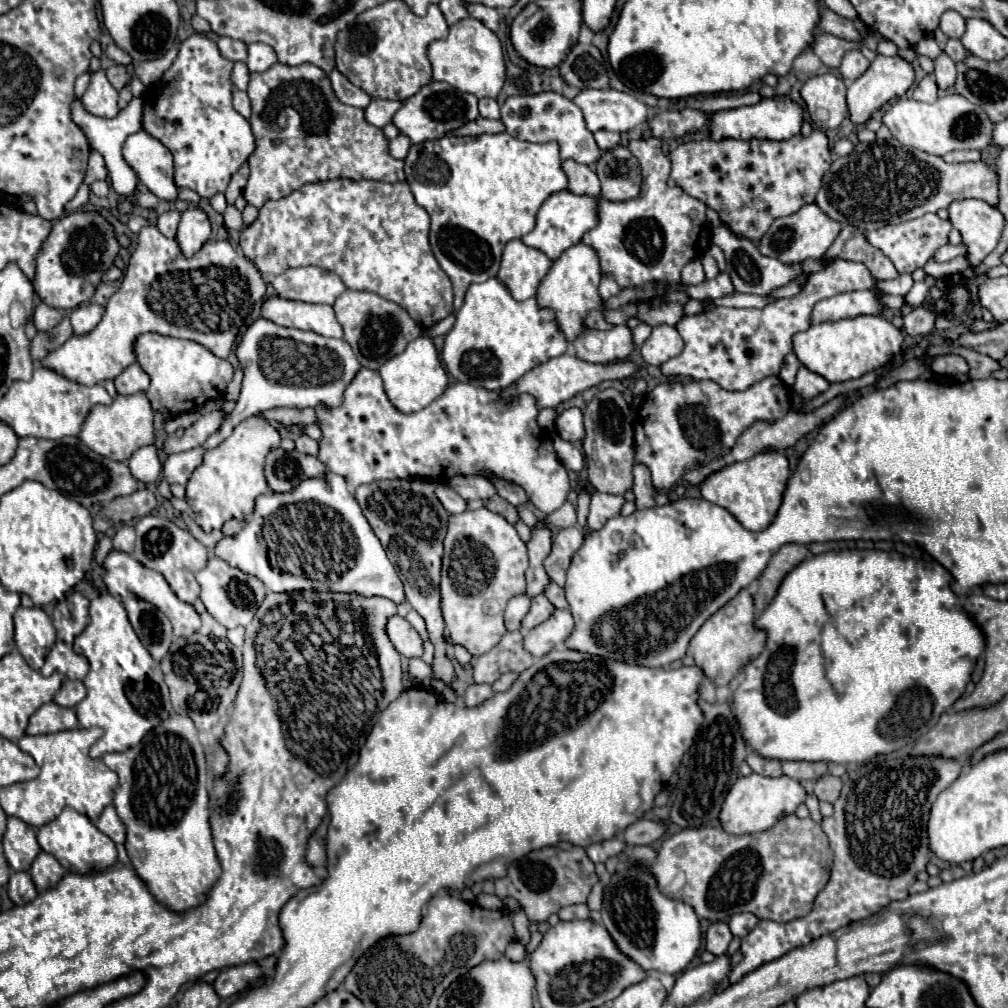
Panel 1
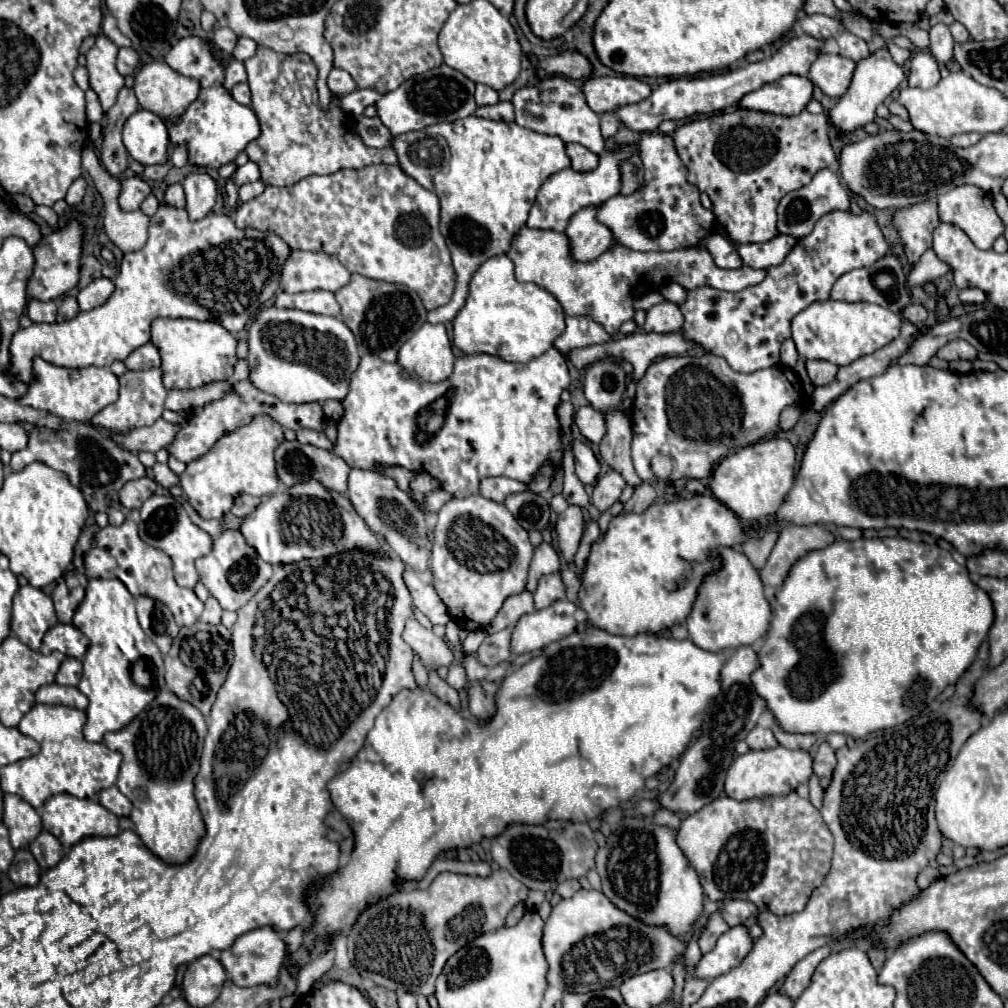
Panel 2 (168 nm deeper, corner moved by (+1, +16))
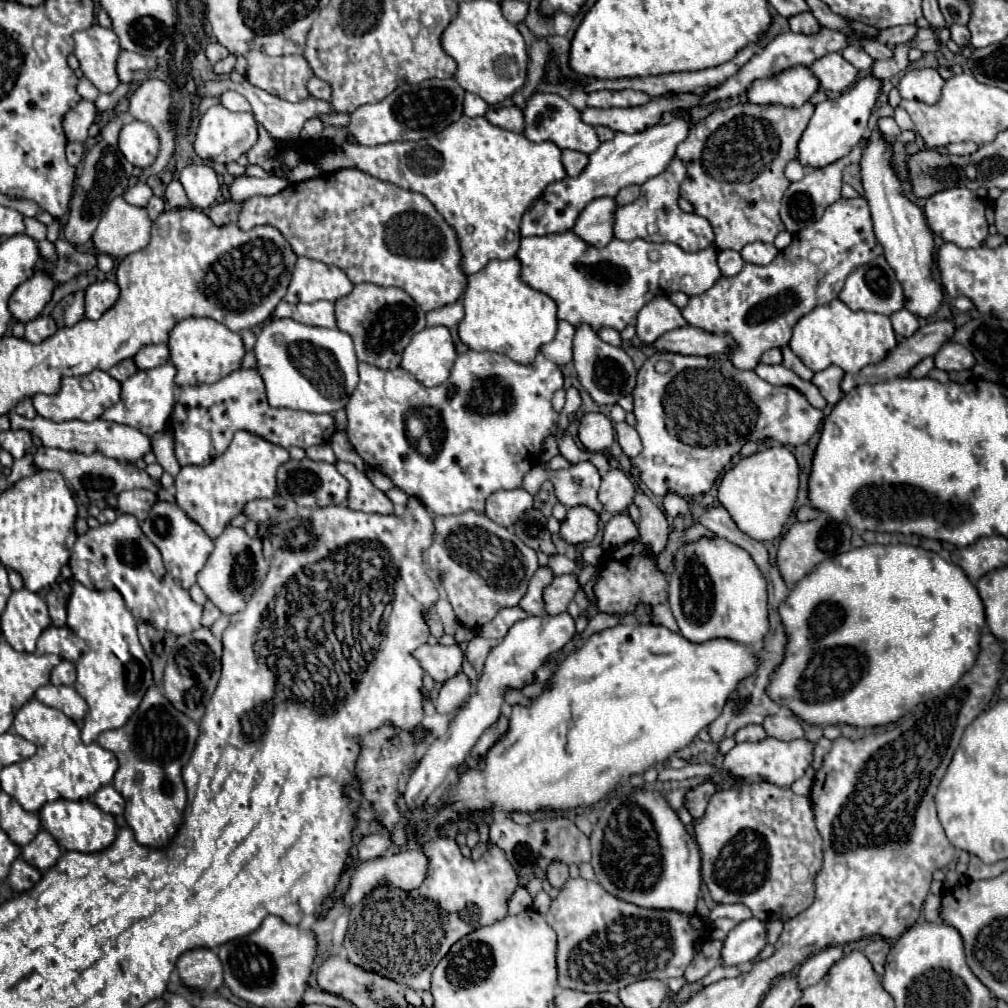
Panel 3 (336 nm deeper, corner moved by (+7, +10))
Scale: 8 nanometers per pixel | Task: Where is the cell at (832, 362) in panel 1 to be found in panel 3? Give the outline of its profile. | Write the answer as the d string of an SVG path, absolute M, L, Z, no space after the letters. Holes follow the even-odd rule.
M835 298L829 304L813 308L795 324L789 346L813 372L825 370L827 366L839 366L845 372L857 372L873 362L881 362L881 358L885 358L885 354L897 346L897 338L889 316L865 310L853 312L839 298Z

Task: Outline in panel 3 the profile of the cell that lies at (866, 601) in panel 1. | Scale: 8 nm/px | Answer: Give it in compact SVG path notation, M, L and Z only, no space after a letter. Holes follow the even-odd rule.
M867 544L861 548L853 548L845 554L839 554L837 558L829 558L821 562L809 576L805 576L787 596L787 600L779 606L779 614L783 620L783 626L789 634L787 652L783 664L775 670L771 676L771 684L767 688L769 696L779 702L783 708L789 708L795 716L799 716L805 722L817 724L817 726L829 726L829 724L853 724L857 728L867 726L883 726L889 722L897 722L905 712L911 712L917 704L937 698L937 694L943 694L951 686L959 682L959 678L973 666L979 654L979 638L985 626L985 608L977 594L977 588L971 584L967 574L951 562L945 562L939 554L919 548L919 546L907 546L907 544Z

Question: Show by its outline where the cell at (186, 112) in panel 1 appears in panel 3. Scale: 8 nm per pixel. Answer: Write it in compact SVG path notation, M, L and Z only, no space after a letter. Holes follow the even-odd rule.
M221 104L211 106L201 118L195 150L203 160L217 162L217 164L229 164L239 160L239 156L247 154L251 146L257 142L257 122L251 112L231 112Z

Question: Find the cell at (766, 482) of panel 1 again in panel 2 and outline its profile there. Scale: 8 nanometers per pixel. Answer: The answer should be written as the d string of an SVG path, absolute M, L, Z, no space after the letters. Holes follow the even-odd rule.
M769 438L761 440L757 444L749 444L735 454L723 458L713 474L709 490L717 500L727 504L741 520L761 520L767 516L773 516L781 502L785 500L785 494L793 486L795 476L795 448L785 438Z

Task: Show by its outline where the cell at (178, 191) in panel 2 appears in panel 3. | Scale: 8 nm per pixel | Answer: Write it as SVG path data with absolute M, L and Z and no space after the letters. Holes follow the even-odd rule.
M171 180L169 186L167 186L167 192L165 192L165 200L171 208L185 208L189 204L189 198L181 186L179 180Z

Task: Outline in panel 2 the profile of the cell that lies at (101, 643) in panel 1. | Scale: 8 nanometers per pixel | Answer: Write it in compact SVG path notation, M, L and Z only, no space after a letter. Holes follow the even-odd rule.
M89 580L85 600L79 604L73 616L73 626L90 640L87 656L83 660L83 678L77 686L89 698L87 724L83 732L89 742L101 742L103 734L117 732L119 728L127 726L131 720L135 720L135 716L139 716L139 712L143 712L147 704L151 704L151 700L155 700L155 690L149 690L149 686L159 684L157 694L161 688L165 688L163 656L139 628L135 600L127 588L123 588L121 580Z

